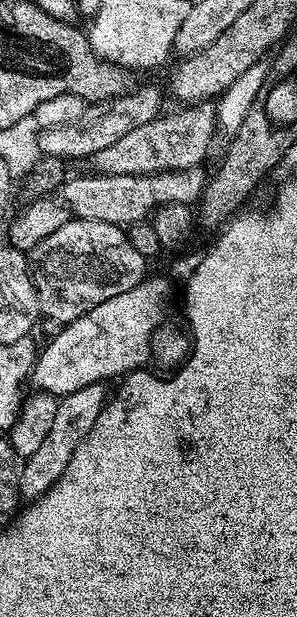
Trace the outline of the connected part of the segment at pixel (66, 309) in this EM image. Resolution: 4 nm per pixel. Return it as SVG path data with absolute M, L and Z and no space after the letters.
M75 217L69 218L68 223L62 225L62 229L50 233L50 237L46 237L32 248L30 263L33 268L40 267L40 275L44 278L38 283L38 294L42 300L40 315L43 318L53 319L56 325L73 323L75 319L82 317L82 313L94 309L94 305L102 305L102 301L110 301L110 297L118 297L118 293L126 293L126 289L134 289L134 285L138 285L146 277L144 271L146 259L142 253L134 249L123 226Z

